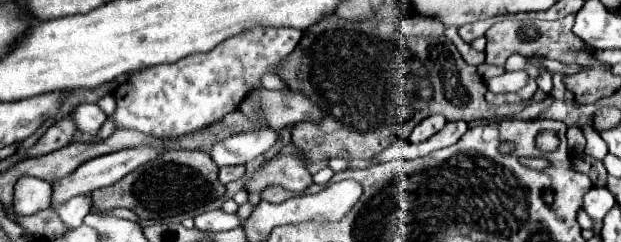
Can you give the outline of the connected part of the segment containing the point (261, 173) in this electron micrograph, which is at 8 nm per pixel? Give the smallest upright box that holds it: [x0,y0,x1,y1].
[246,153,312,193]

